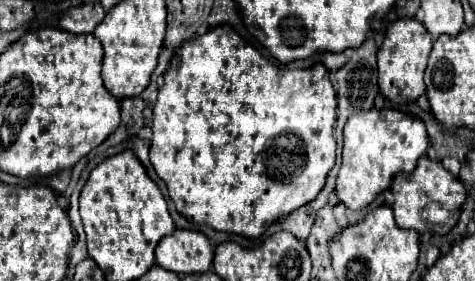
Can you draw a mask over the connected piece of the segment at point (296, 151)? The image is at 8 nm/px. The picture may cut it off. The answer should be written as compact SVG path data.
M220 24L210 28L206 34L190 38L184 42L170 66L164 74L164 86L158 90L158 100L154 104L154 118L152 118L152 146L150 146L150 162L156 174L166 182L168 196L172 198L176 210L196 224L212 226L214 230L234 232L242 236L256 238L260 236L274 220L290 214L292 210L308 204L316 198L316 194L324 188L326 176L334 166L336 158L336 140L334 140L334 122L336 122L336 90L328 78L328 70L324 64L314 64L310 68L280 68L270 64L255 47L247 46L246 41L228 24Z

